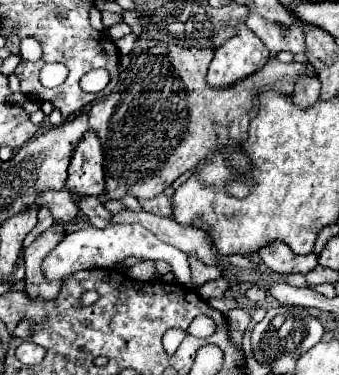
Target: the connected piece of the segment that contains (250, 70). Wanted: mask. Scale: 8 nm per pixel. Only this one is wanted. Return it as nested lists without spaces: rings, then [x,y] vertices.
[[[245,23],[237,27],[237,35],[223,47],[215,49],[213,61],[207,71],[209,87],[231,87],[245,77],[257,73],[269,61],[269,49],[265,43],[247,29]]]

